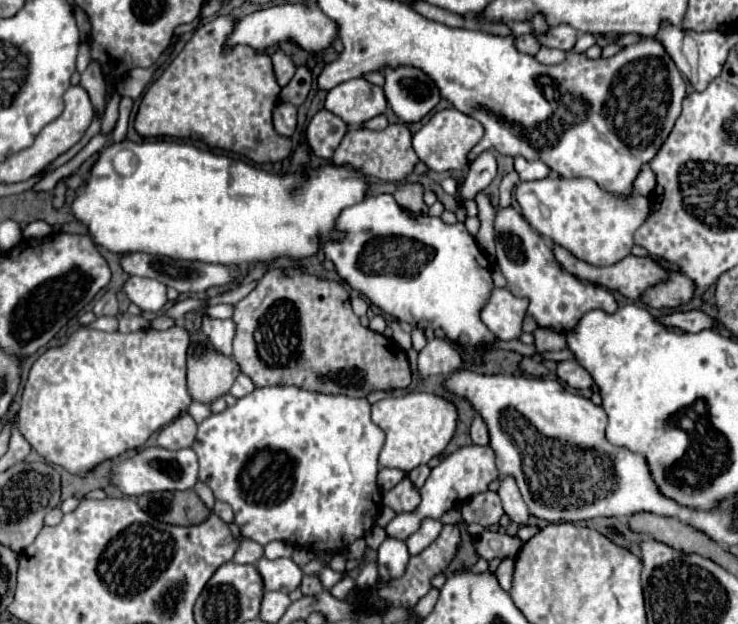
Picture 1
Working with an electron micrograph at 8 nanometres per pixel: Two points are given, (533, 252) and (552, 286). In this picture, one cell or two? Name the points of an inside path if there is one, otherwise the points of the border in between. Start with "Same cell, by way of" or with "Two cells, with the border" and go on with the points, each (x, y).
Same cell, by way of (541, 284)

